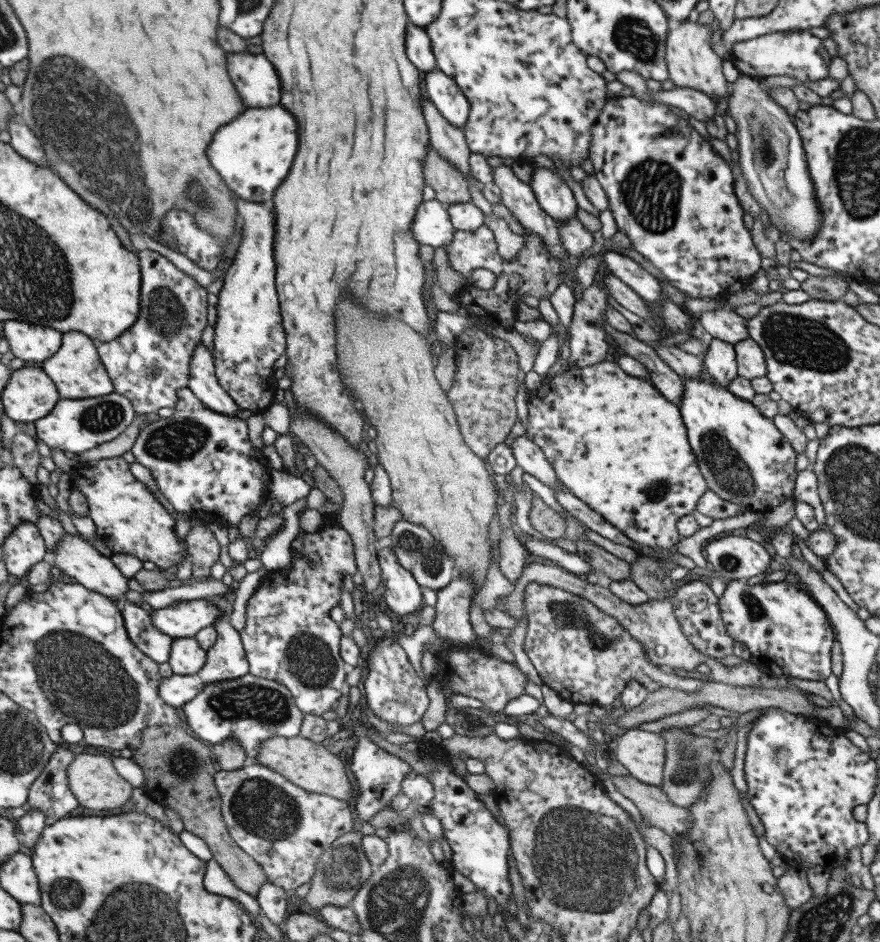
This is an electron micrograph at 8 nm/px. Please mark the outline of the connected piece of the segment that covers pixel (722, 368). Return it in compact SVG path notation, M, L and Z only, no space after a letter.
M716 338L711 339L701 365L713 379L713 383L717 383L723 388L727 388L728 384L738 376L733 344Z

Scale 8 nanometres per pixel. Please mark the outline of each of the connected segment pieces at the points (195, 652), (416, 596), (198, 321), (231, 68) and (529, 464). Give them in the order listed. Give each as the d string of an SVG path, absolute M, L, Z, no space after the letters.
M179 638L171 640L167 664L172 674L189 676L202 670L206 654L197 645L195 638Z
M391 547L376 550L376 559L388 610L404 620L415 617L423 604L421 588L413 576L397 562Z
M143 249L139 252L137 251L137 256L140 270L140 299L137 318L134 320L132 326L130 326L125 332L122 332L121 336L118 336L115 340L101 343L96 342L96 351L101 364L104 366L111 385L113 385L114 392L127 398L127 400L129 400L132 404L132 409L136 412L136 414L155 415L159 408L174 407L177 400L176 390L178 388L185 388L188 384L189 359L191 358L194 346L200 341L202 330L206 325L206 291L204 287L201 287L193 279L193 277L190 277L181 270L178 270L169 260L165 259L162 255L159 255L159 253L150 249Z
M260 51L227 54L225 64L245 108L278 106L281 96L278 76Z
M525 435L517 436L514 439L511 452L516 465L520 466L523 472L531 474L533 478L545 484L552 491L562 485L541 449L527 439Z

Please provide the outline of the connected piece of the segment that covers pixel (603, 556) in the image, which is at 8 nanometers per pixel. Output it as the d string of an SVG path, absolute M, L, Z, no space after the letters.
M584 534L574 541L574 545L576 555L606 581L631 580L629 563L595 545Z

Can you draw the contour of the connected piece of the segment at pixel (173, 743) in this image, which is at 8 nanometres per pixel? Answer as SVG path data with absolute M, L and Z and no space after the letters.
M177 725L147 727L141 732L140 743L131 750L130 759L136 762L137 766L142 770L142 775L144 776L144 783L141 786L142 790L150 797L155 798L156 802L162 806L172 807L181 819L182 830L187 830L187 832L202 838L209 851L211 851L213 860L225 871L232 883L239 890L256 898L259 887L267 880L261 868L228 835L225 823L220 815L220 796L214 785L213 775L216 771L213 768L211 747L202 740L189 736L185 730Z

